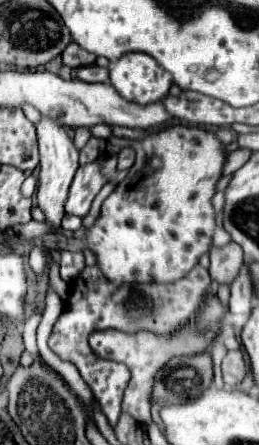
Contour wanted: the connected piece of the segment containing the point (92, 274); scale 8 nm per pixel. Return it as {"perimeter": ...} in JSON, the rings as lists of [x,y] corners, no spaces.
{"perimeter":[[[196,265],[186,277],[182,277],[176,283],[166,285],[124,285],[124,287],[112,287],[102,275],[98,267],[88,267],[80,275],[80,279],[74,279],[70,283],[70,299],[66,303],[66,311],[60,315],[58,323],[54,325],[52,337],[48,339],[48,347],[60,357],[72,361],[86,385],[92,389],[96,401],[100,403],[102,413],[108,417],[110,425],[116,425],[120,417],[120,399],[124,393],[124,387],[128,385],[130,371],[112,361],[98,359],[96,353],[88,347],[88,335],[96,329],[118,329],[136,333],[138,329],[150,329],[154,333],[166,335],[176,331],[180,325],[186,325],[198,311],[204,295],[210,291],[210,275],[204,267]]]}

